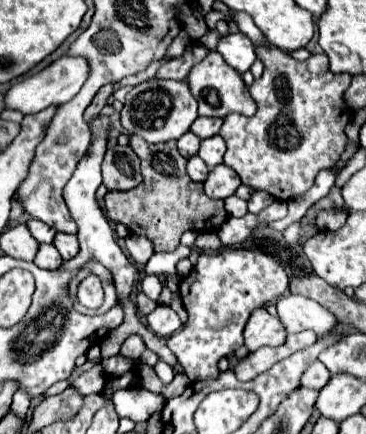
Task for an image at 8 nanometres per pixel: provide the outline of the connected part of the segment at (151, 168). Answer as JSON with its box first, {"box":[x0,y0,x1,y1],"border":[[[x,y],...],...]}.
{"box":[106,136,228,252],"border":[[[128,136],[130,148],[142,160],[142,184],[128,192],[108,192],[106,216],[114,224],[124,224],[136,236],[146,236],[154,244],[154,252],[174,252],[180,244],[180,236],[186,230],[204,232],[208,228],[216,230],[228,218],[224,200],[212,200],[204,194],[204,184],[190,180],[186,174],[186,158],[178,152],[176,140],[164,144],[146,144],[138,136]]]}

